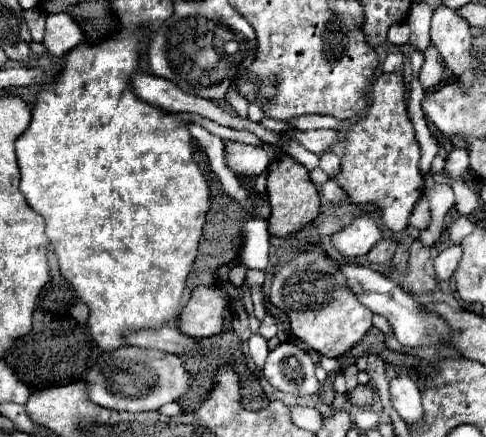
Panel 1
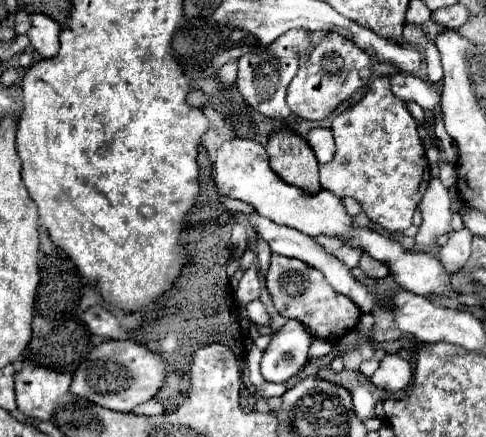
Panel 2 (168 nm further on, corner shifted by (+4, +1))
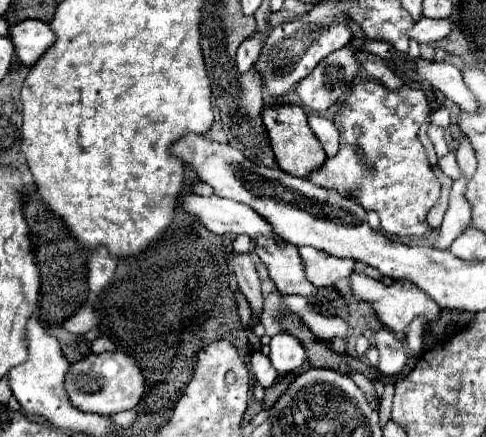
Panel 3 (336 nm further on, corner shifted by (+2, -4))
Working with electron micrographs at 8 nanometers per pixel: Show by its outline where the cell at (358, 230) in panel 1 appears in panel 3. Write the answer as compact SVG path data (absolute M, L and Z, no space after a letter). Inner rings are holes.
M300 247L300 257L306 263L306 277L316 287L332 287L338 279L346 279L354 271L352 259L336 259L312 247Z

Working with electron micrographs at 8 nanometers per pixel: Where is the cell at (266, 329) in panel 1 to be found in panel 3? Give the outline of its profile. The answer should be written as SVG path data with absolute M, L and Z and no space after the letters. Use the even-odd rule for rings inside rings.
M248 253L234 257L234 275L238 281L240 293L246 297L246 301L252 309L252 315L260 317L260 313L264 309L264 297L260 291L260 279L258 279L256 267L254 267Z

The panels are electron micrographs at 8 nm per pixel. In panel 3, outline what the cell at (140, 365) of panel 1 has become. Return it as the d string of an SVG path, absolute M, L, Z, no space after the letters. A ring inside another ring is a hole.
M114 351L114 353L90 355L74 365L70 365L64 383L66 383L66 393L68 393L68 399L72 401L72 405L80 407L86 413L114 415L120 411L130 411L138 405L138 401L144 395L146 379L142 375L142 369L130 355Z

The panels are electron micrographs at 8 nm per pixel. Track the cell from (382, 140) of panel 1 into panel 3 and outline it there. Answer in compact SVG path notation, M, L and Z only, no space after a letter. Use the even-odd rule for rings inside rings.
M376 81L356 85L348 95L348 99L342 103L340 111L336 113L336 127L340 131L340 151L336 157L326 159L324 167L318 169L314 175L310 175L308 181L326 189L336 189L338 193L344 193L360 201L360 205L364 205L366 211L368 209L376 211L380 217L380 229L388 235L400 235L400 237L424 235L428 231L426 213L440 197L438 179L426 159L424 145L420 143L418 137L418 131L428 113L430 105L422 89L408 87L404 89L404 93L392 93Z

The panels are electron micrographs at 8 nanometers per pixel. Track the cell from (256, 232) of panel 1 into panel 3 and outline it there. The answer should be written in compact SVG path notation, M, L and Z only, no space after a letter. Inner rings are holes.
M278 333L270 341L270 363L278 375L292 373L300 369L306 361L306 349L302 343L290 333Z

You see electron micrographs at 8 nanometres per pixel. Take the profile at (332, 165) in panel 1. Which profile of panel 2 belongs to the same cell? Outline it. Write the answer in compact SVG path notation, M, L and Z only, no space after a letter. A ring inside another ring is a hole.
M316 126L316 128L308 130L306 138L308 138L308 144L314 148L320 164L326 164L334 158L334 138L332 138L330 128Z

